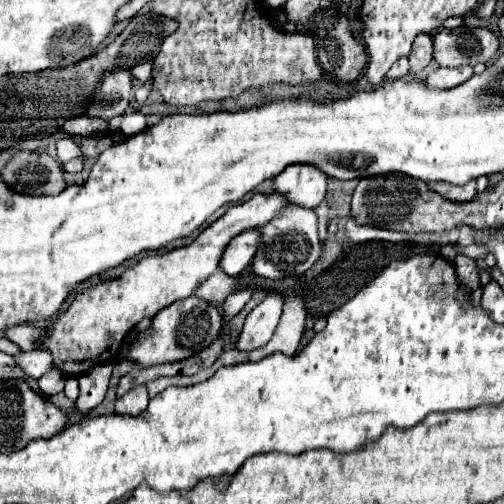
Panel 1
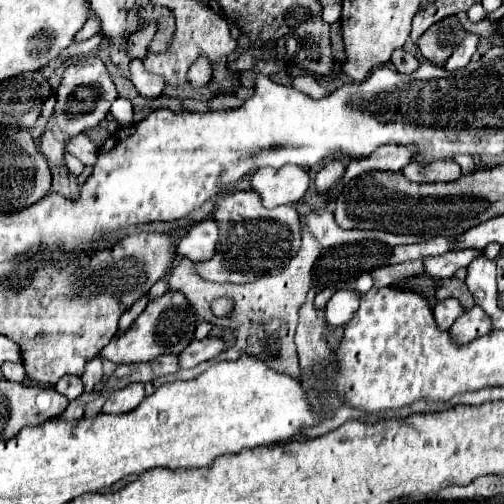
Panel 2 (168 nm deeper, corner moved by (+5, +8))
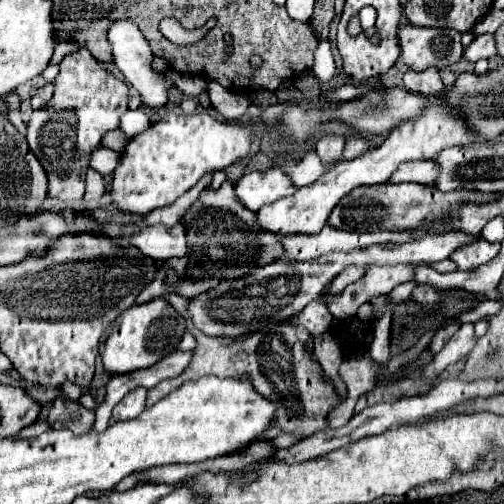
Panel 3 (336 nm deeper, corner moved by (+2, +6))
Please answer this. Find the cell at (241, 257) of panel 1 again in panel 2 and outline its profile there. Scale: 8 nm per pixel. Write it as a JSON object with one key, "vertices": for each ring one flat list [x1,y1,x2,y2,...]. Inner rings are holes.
{"vertices":[[207,218,195,224,187,238,179,242,179,256,191,258,195,262,207,262,215,256,219,242,219,224,213,218]]}

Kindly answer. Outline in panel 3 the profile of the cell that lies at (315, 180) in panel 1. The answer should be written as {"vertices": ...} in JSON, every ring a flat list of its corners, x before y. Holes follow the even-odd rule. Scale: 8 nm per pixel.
{"vertices":[[252,170,242,174,234,182,238,202,248,210,258,210,264,204,272,204,284,196,296,192,296,186,280,170]]}

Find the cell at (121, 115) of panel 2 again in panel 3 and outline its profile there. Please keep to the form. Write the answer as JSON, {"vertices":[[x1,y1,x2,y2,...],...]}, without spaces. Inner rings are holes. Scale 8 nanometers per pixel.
{"vertices":[[128,110,128,112,122,116,122,126,120,126,120,130,132,138,132,136,138,136,138,134,140,134,142,130,146,130,148,126,150,126,150,120,148,120,148,116,146,116,142,110]]}

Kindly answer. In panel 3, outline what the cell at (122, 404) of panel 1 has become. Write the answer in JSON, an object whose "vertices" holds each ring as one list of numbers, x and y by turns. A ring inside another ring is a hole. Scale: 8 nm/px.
{"vertices":[[138,388,138,390,126,394,114,406,112,418,114,420,132,420,132,418,138,418,142,414,142,410,144,410,144,404,146,404,146,388]]}

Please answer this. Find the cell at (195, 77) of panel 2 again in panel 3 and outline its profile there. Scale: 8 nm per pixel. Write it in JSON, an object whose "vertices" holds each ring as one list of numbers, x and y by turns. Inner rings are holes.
{"vertices":[[206,78,206,84,208,84,208,94,210,94,210,100,212,100,212,106,216,108,218,114,222,114,228,122,234,122,234,120,240,120,246,112,246,108,250,106,250,100,220,86,218,82,214,80,208,80]]}

